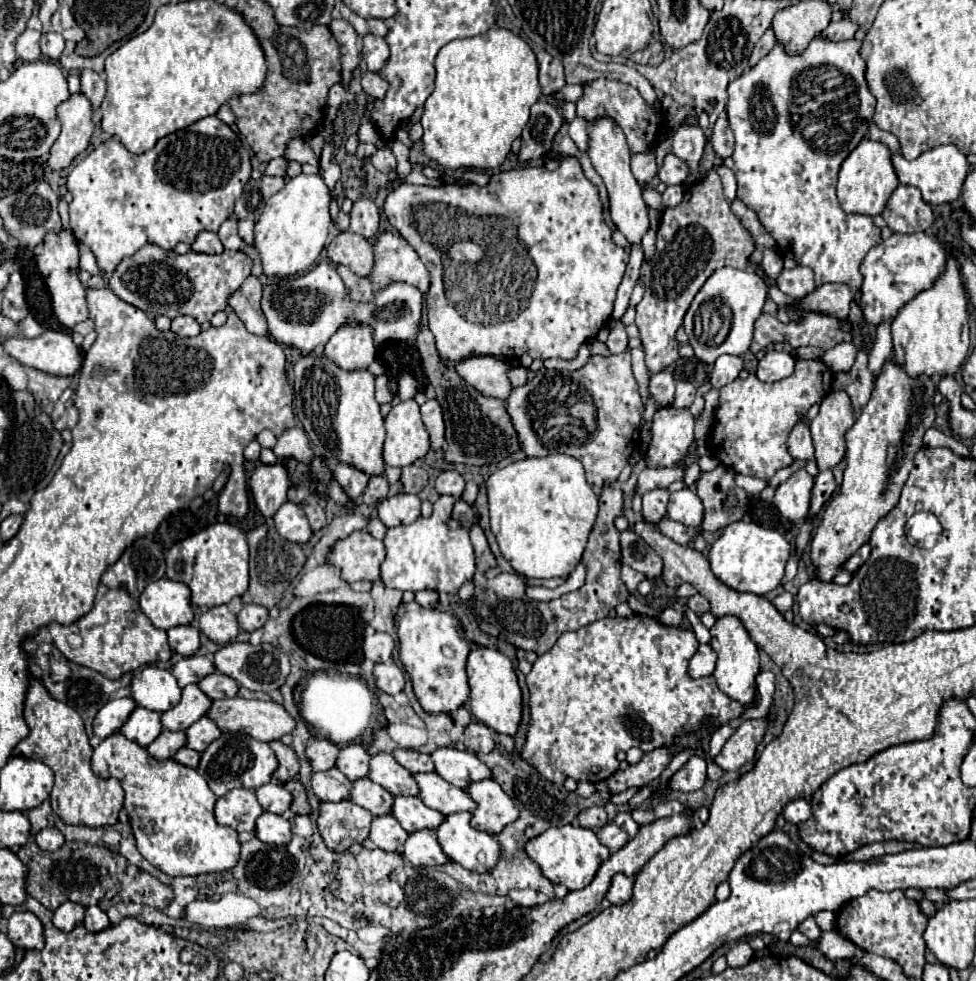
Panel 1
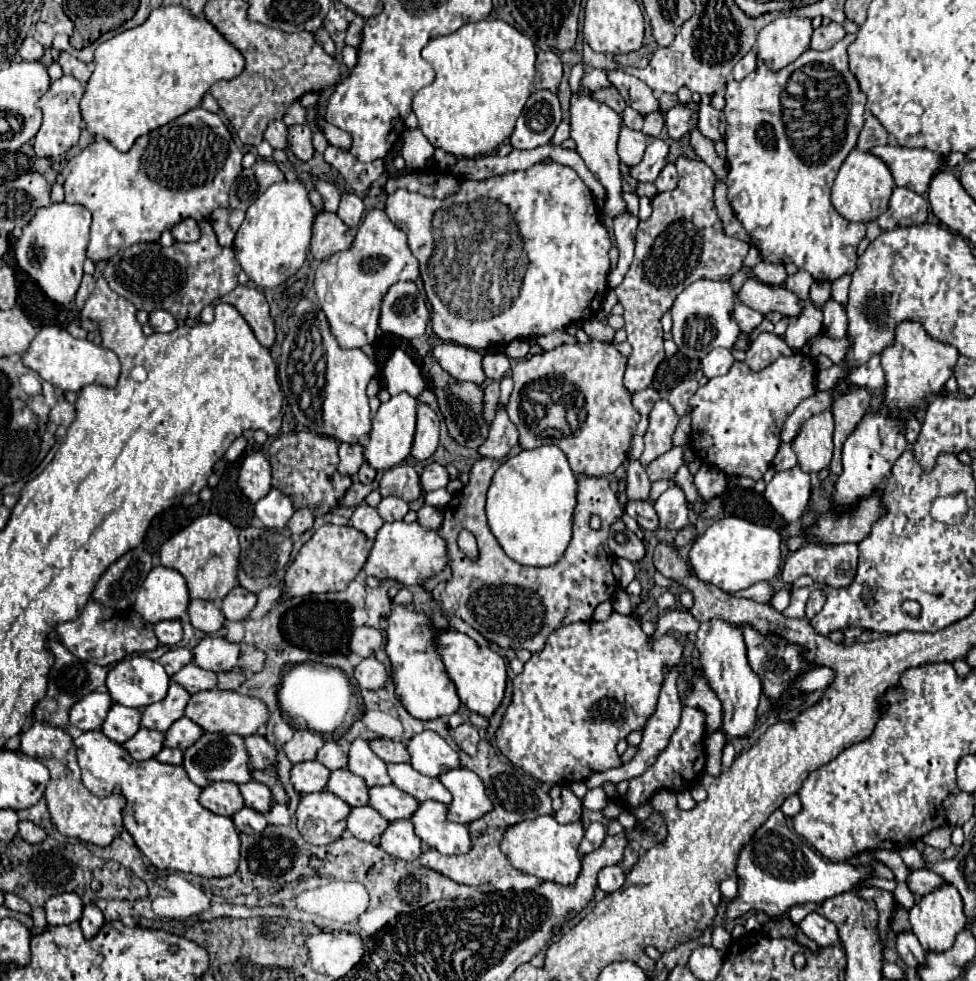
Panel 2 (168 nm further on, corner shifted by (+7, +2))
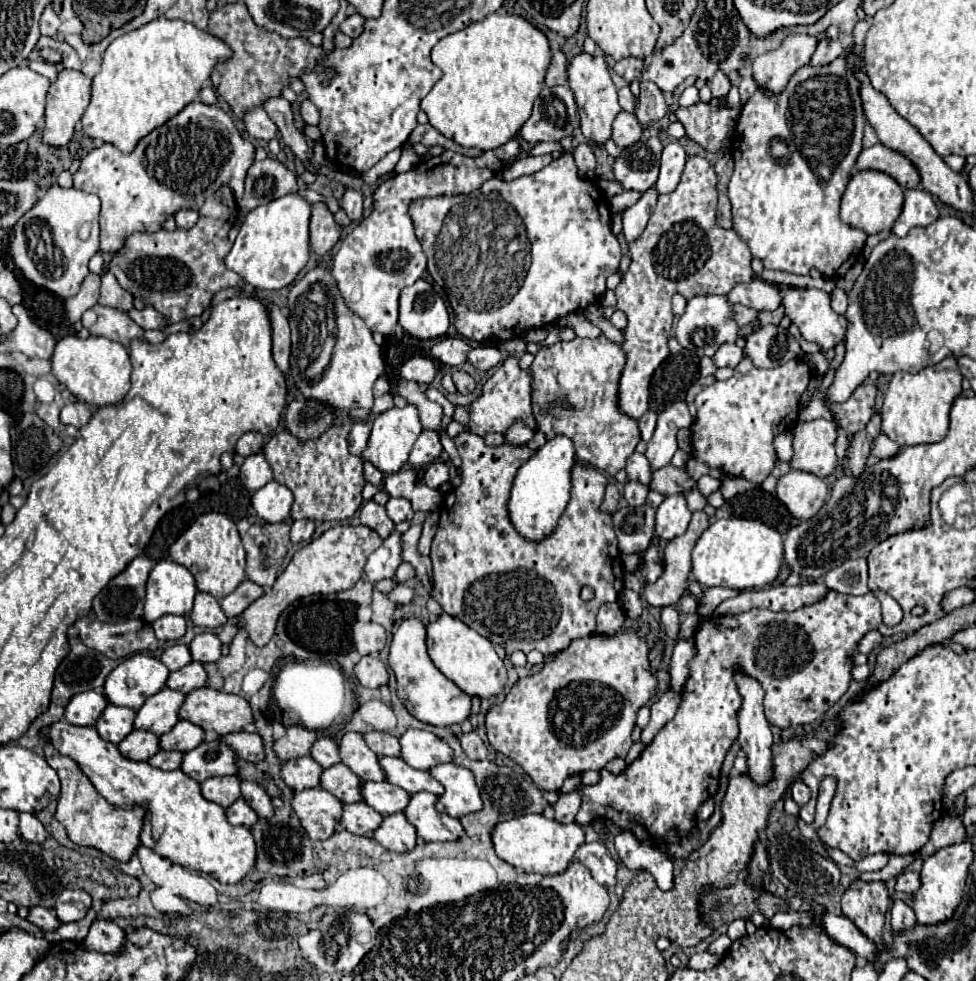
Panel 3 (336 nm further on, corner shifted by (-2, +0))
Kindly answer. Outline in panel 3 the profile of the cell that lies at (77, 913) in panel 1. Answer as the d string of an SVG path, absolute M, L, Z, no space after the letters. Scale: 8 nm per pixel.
M64 890L56 900L56 916L60 922L76 922L86 916L90 910L90 894L86 890Z

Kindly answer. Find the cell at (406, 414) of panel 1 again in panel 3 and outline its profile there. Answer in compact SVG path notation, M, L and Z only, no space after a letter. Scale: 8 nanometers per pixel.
M408 404L404 408L390 408L374 418L368 448L364 450L362 458L372 462L384 474L398 472L408 462L408 454L410 454L416 438L420 436L420 432L422 432L422 424L418 418L418 408L414 404Z

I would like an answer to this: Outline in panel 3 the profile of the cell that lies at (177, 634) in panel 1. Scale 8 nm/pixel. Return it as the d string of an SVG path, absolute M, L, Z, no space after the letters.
M162 616L158 618L154 624L154 632L158 636L160 642L166 642L166 640L178 640L186 634L186 620L184 616Z

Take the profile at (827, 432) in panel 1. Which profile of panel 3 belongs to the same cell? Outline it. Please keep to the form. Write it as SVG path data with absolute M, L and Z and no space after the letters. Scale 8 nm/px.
M810 420L798 422L794 428L794 458L790 462L792 468L816 474L826 478L836 468L836 444L838 438L838 424L836 420Z

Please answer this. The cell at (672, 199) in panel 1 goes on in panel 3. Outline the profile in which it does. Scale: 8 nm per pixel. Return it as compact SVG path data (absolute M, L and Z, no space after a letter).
M670 142L664 146L662 152L662 160L660 160L660 176L656 182L656 190L658 194L668 194L674 192L680 178L682 178L682 170L686 164L686 152L678 142Z

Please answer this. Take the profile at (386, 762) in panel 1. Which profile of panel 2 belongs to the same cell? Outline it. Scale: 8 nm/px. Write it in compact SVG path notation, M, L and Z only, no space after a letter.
M355 738L351 742L351 750L347 752L347 770L361 776L367 786L383 786L391 784L387 774L387 764L369 748L367 740Z

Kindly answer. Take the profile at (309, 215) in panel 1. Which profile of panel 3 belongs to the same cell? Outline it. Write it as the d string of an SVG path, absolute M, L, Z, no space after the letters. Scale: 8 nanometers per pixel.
M286 194L246 214L236 242L226 256L226 266L256 290L280 290L294 282L310 258L310 204L300 194Z

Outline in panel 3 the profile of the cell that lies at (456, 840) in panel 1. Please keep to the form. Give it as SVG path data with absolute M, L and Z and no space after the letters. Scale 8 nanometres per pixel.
M416 792L412 794L404 814L416 826L418 836L424 842L456 842L464 834L462 824L458 822L458 818L440 814L434 802L438 802L434 794Z

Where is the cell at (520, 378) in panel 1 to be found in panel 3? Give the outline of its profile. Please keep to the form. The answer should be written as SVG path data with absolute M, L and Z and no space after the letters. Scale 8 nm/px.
M478 346L470 350L468 362L478 370L492 370L498 364L502 364L502 352L496 346Z

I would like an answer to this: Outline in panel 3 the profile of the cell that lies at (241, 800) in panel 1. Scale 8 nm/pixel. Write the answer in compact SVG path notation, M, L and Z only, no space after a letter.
M238 776L208 778L202 784L202 796L222 808L228 808L240 798L240 780Z

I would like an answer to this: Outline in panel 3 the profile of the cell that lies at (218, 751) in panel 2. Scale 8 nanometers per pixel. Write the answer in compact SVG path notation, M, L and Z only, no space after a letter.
M216 738L210 742L202 742L194 750L186 752L182 770L202 784L212 776L238 776L236 760L238 756L234 754L234 748Z

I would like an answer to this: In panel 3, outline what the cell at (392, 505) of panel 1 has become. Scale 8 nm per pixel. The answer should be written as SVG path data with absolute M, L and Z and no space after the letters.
M390 498L386 504L386 512L394 524L404 522L404 520L410 522L414 518L414 510L406 498Z

